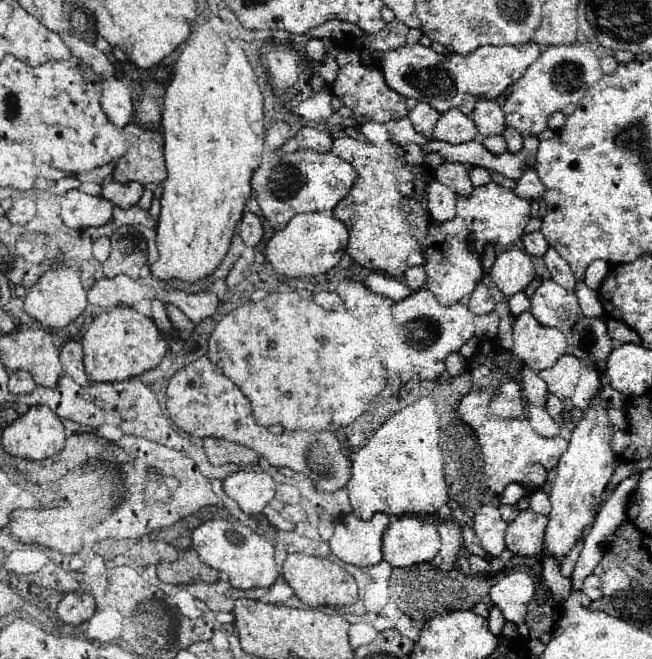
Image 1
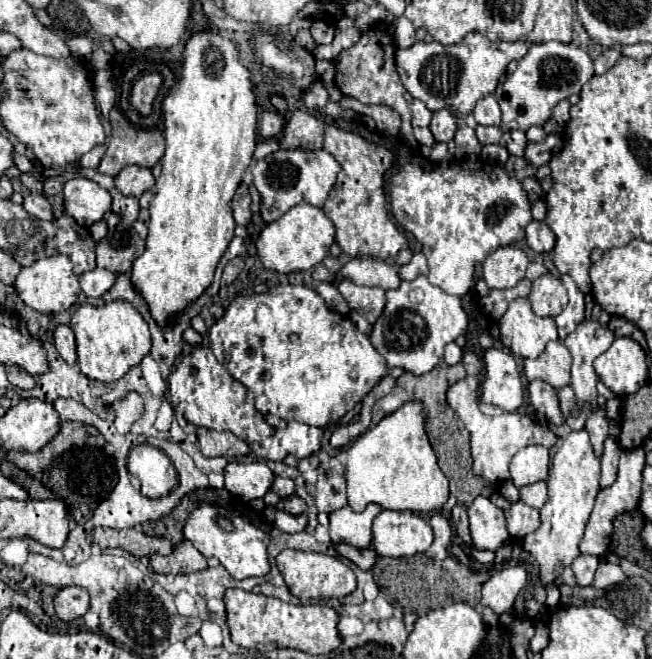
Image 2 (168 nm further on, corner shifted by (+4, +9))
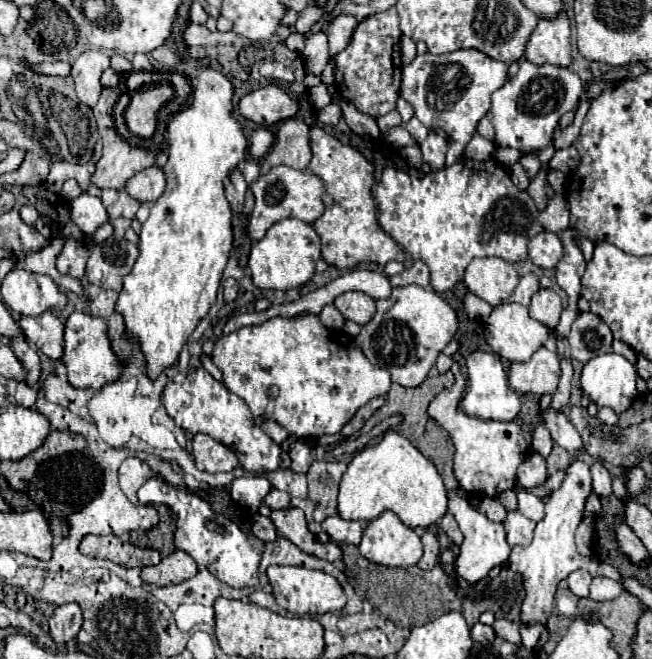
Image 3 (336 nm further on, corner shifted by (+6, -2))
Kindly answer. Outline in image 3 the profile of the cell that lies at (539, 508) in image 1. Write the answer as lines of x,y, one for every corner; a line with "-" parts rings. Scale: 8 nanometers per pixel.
518,491
518,511
538,523
544,519
544,501
528,491

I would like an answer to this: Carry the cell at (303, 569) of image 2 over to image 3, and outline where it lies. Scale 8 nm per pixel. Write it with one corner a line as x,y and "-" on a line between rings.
272,565
266,571
270,585
274,587
274,597
280,607
296,615
322,615
328,611
340,611
346,605
346,593
336,577
314,571
306,567
290,567
290,565

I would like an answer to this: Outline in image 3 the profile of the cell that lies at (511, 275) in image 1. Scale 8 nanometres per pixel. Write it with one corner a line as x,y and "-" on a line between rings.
500,257
474,259
464,275
470,293
482,297
490,305
504,303
516,289
518,279
514,265

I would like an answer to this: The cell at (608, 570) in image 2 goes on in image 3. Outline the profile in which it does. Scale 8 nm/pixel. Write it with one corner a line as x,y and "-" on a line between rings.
596,577
592,579
590,585
590,599
594,601
608,601
608,599
616,599
620,595
622,585
614,579
606,579
606,577

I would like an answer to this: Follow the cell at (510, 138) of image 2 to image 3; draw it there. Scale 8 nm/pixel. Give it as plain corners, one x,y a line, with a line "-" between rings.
524,155
524,157
520,159
520,165
522,165
524,171
528,173
528,177
534,177
534,175
538,173
538,169
540,169
540,161
538,161
536,155

